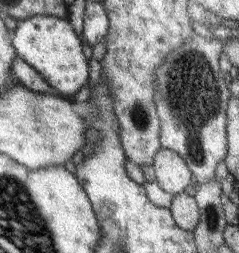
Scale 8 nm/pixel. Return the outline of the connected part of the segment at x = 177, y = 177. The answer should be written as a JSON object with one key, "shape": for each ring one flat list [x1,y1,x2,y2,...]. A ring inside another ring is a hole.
{"shape":[[161,148,156,152,152,168,155,170,155,181,167,193,183,193,189,185,195,183,185,160,170,149]]}

